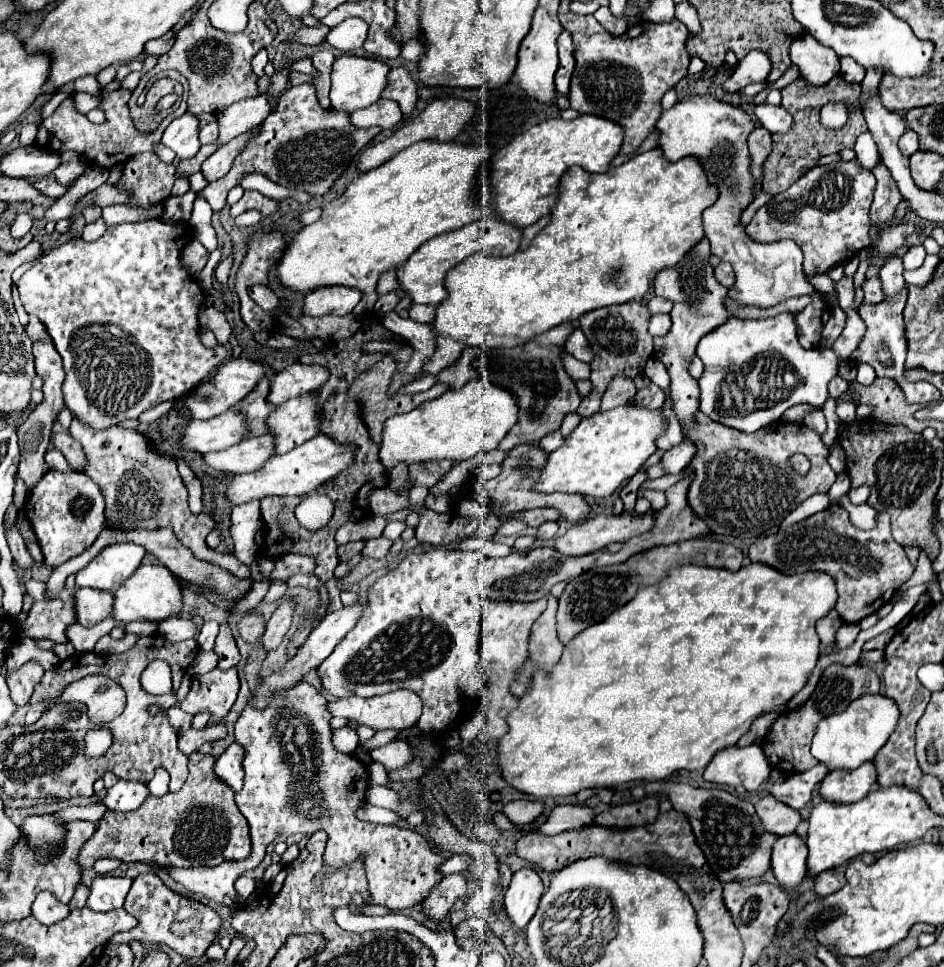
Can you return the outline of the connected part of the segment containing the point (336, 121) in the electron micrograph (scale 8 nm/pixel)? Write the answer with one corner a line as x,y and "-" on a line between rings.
313,82
291,86
281,94
277,112
267,116
259,132
249,140
249,146
245,146
245,150
235,158
231,170
221,180
207,184
199,196
205,198
215,212
219,212
225,206
227,192
239,184
239,178
245,172
261,172
275,184
305,190
311,196
323,196
345,172
355,154
379,132
379,128
355,128
349,114
323,110
317,102

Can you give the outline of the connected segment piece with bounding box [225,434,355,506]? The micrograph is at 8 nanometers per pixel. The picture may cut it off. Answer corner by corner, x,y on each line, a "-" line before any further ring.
317,434
315,438
307,440
305,444
293,448
287,454
273,456
269,458
259,470
249,472
249,474
237,474
225,488
225,498
233,504
245,504
251,500
263,500
265,496
307,496
311,494
317,486
323,482
331,480
339,472
347,470
349,464
353,462
353,446
347,444
337,444
335,440

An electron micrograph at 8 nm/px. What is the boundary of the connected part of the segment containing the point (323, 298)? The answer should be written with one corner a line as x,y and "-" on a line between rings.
331,286
331,288
317,288
305,296
303,314
305,316
347,316
353,312
355,304
361,300
361,292
355,288

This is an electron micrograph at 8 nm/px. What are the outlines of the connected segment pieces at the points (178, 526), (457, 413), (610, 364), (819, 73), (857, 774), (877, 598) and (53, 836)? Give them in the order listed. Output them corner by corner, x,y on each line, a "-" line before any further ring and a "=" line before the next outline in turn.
73,418
69,434
79,440
87,454
87,476
101,488
105,496
105,518
115,528
173,528
179,542
187,546
197,560
205,562
239,562
235,556
219,554
207,548
205,538
213,530
209,512
191,516
187,504
187,488
177,472
177,464
163,454
155,454
151,442
135,432
123,428
93,430
89,424
=
471,380
461,390
447,390
443,396
407,414
389,418
383,428
379,462
391,470
399,462
407,466
441,458
461,462
479,452
491,452
517,422
517,414
517,398
509,390
487,384
485,380
=
631,300
625,304
593,310
579,320
579,328
583,330
589,346
595,350
595,360
591,362
593,392
581,400
581,406
577,410
581,416
591,416
599,410
601,396
615,376
635,378
643,372
641,364
645,366
645,360
653,356
653,336
647,332
649,318
649,308
645,304
639,304
639,300
=
811,34
795,38
789,46
789,56
791,62
801,70
801,76
813,86
823,86
839,74
839,56
821,46
=
865,762
863,766
851,772
835,770
825,776
825,780
817,788
817,794
825,802
851,804
865,798
871,790
877,788
875,778
877,778
877,772
873,768
873,762
=
831,504
823,512
779,530
777,534
759,538
751,544
747,556
751,562
761,562
781,570
781,574
799,574
809,570
827,572
837,584
839,598
835,610
845,624
859,624
865,616
875,614
891,602
899,586
913,574
913,566
909,564
903,546
899,546
891,536
889,514
879,512
877,526
873,530
859,530
851,524
849,512
839,504
=
39,814
39,816
27,816
23,824
19,826
21,836
25,836
27,846
37,850
37,854
43,854
39,858
45,858
49,862
51,858
57,858
61,854
63,840
67,834
67,822
55,818
53,814

